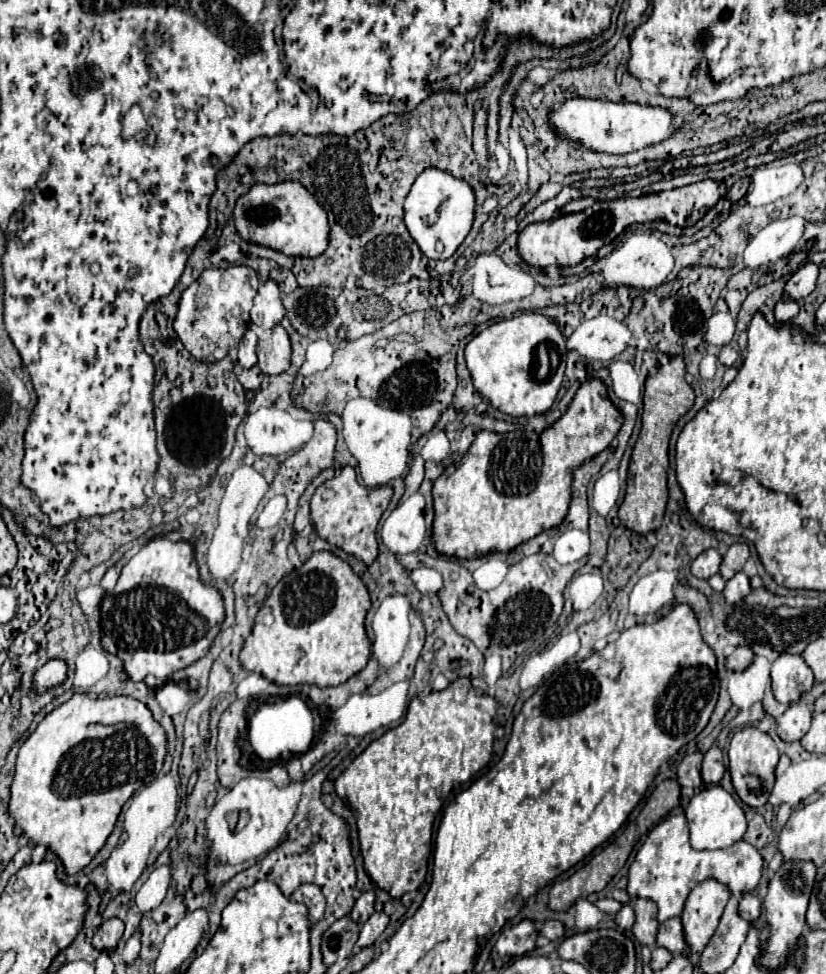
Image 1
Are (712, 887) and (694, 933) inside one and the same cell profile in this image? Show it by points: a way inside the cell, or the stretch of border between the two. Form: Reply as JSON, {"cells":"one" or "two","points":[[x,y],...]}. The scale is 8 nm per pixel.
{"cells":"one","points":[[697,931]]}

